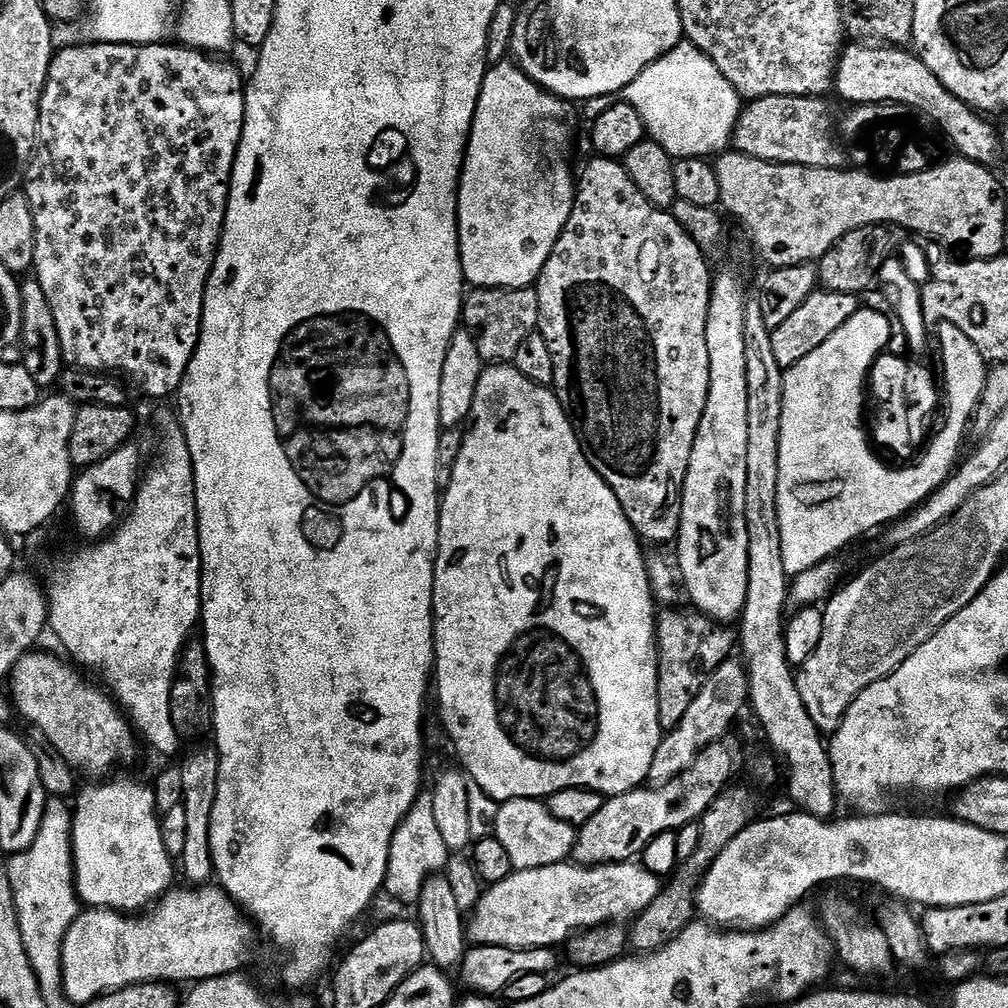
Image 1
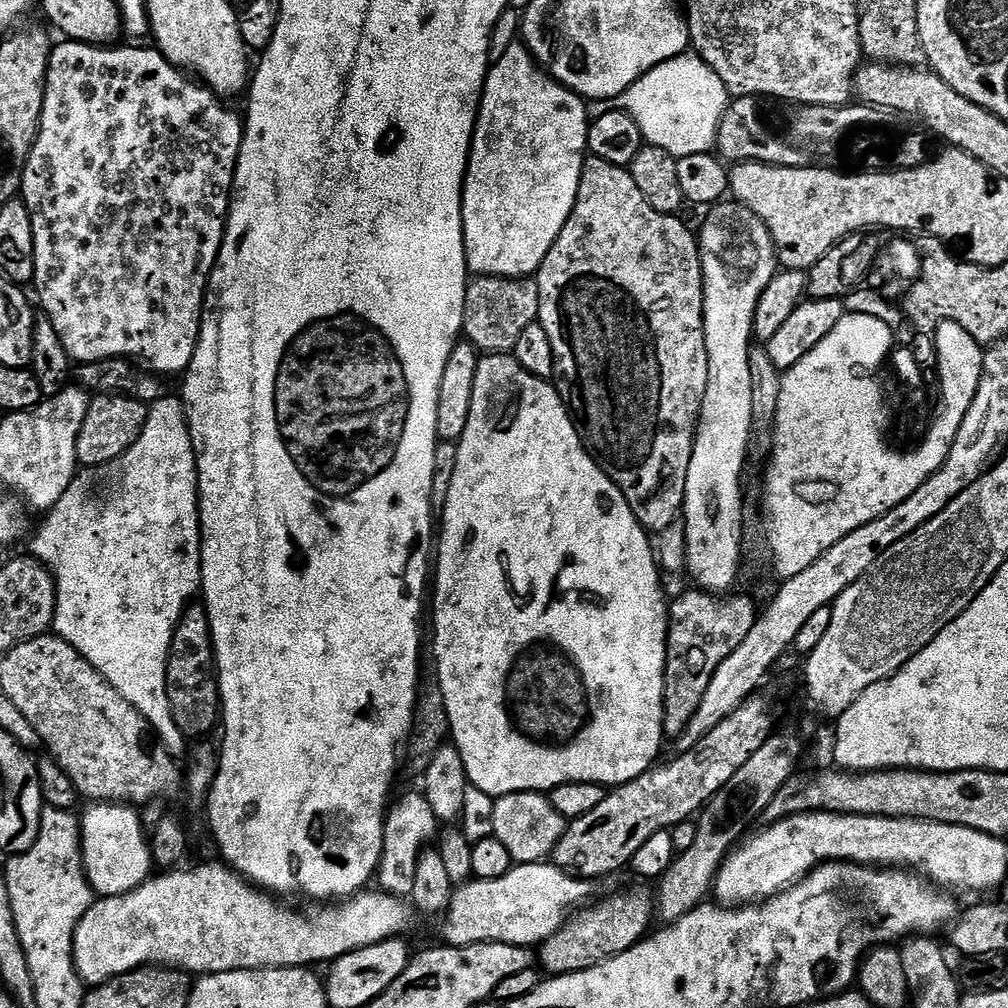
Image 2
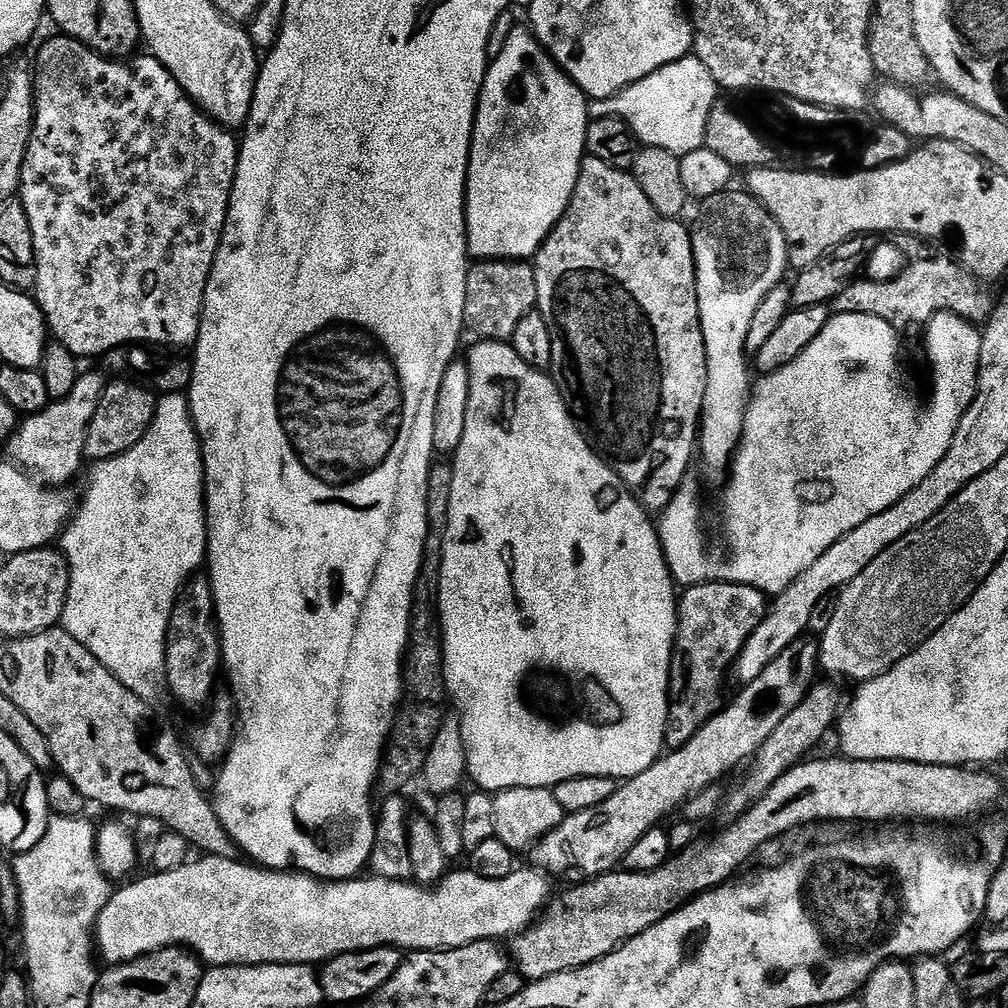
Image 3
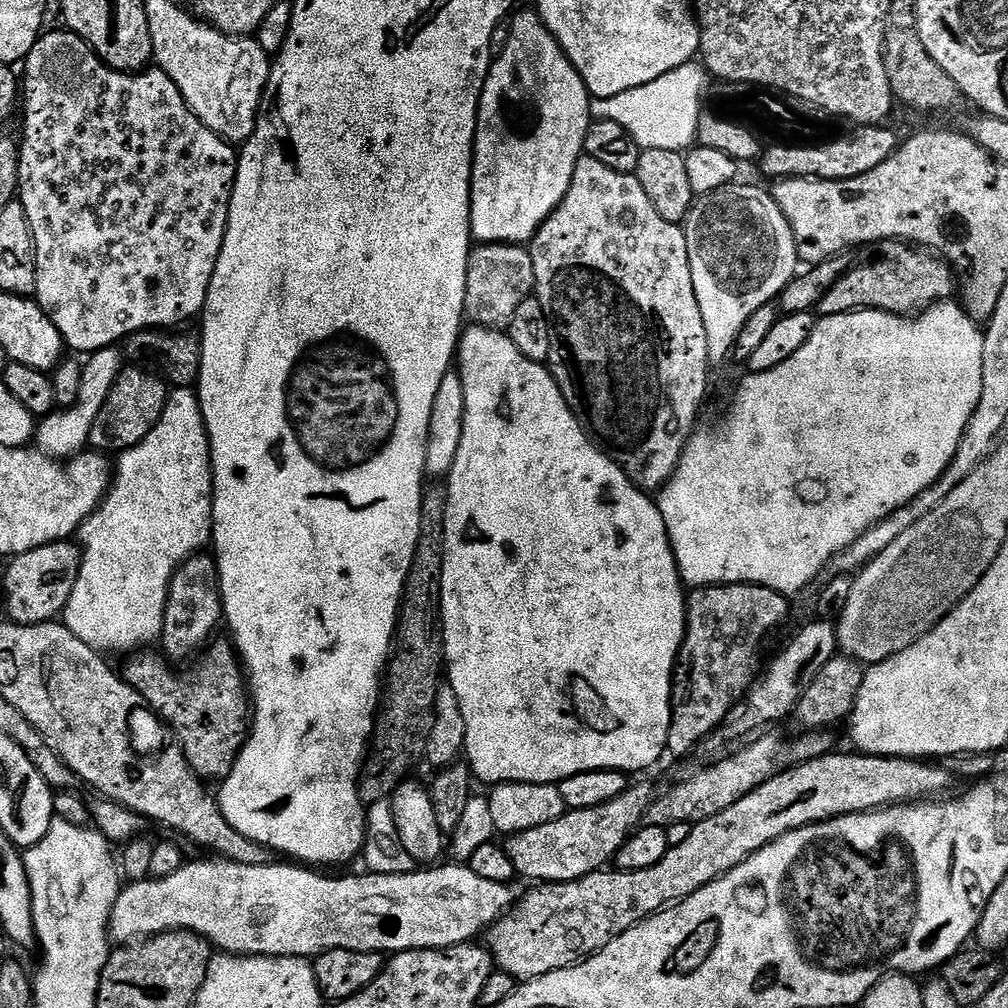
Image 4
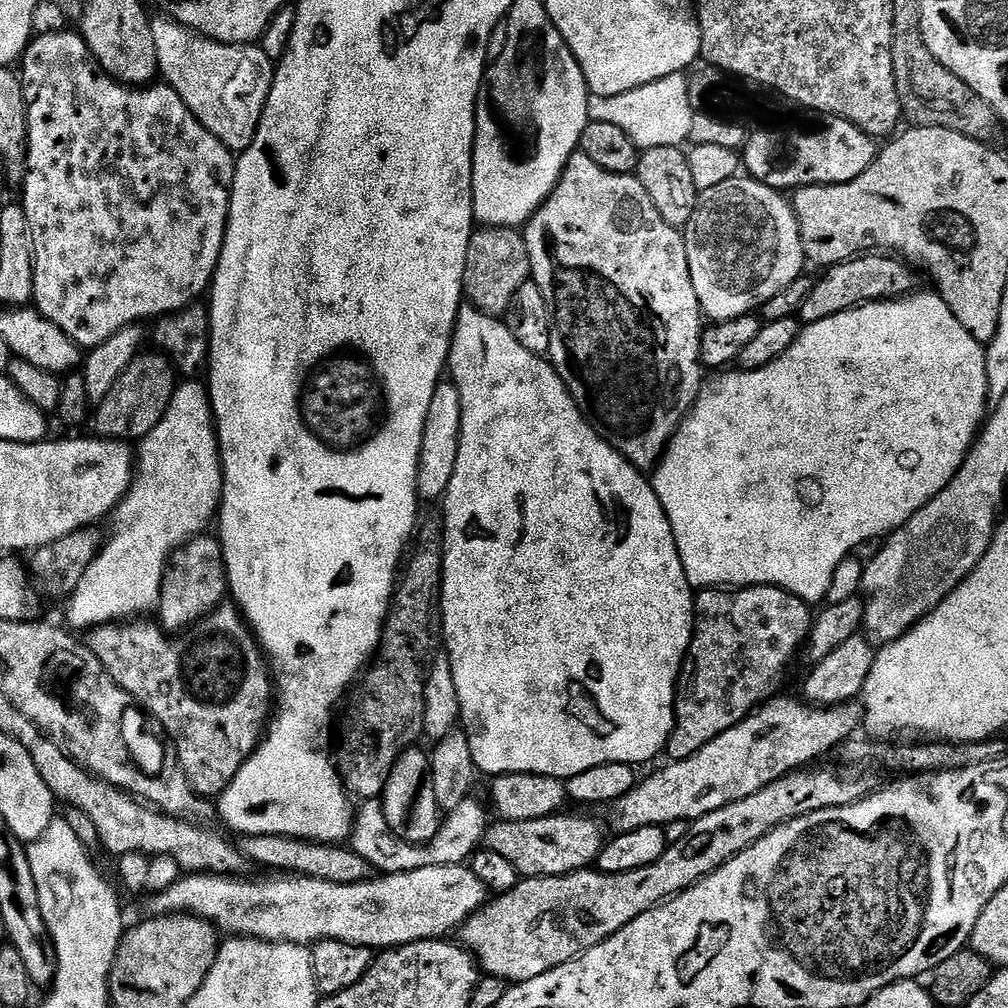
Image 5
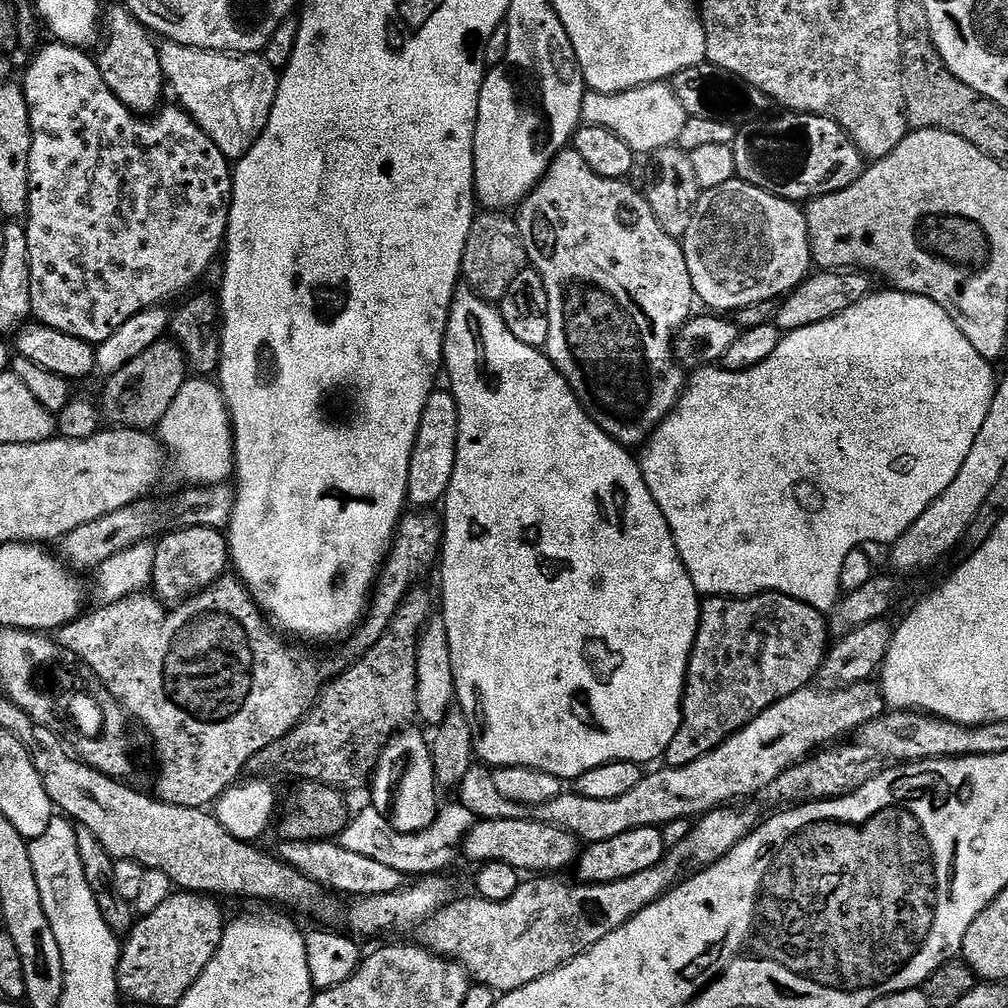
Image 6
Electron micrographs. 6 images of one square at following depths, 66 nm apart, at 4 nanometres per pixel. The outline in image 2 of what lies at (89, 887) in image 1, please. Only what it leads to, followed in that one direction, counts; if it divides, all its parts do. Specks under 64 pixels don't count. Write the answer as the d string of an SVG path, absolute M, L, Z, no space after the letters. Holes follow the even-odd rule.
M96 802L91 807L92 809L82 816L80 842L84 850L84 873L88 875L93 893L101 897L121 896L133 892L135 888L145 884L154 872L152 845L140 820L140 812L124 802Z

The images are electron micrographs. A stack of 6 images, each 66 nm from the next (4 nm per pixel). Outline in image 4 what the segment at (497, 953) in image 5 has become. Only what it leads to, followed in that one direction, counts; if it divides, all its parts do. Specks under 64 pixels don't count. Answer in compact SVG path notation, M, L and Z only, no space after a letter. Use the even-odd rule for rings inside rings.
M836 750L827 756L819 756L784 769L774 778L762 782L762 786L750 790L750 794L738 798L734 806L726 806L722 814L714 814L714 818L706 818L692 825L690 834L683 843L669 847L666 858L662 858L662 862L654 862L654 866L646 866L646 870L601 870L577 880L540 882L529 887L532 889L521 900L519 897L512 907L487 929L486 947L492 953L495 967L510 974L517 982L527 982L554 970L568 968L571 964L579 964L595 952L601 952L610 942L614 942L614 938L618 938L618 934L630 930L654 913L677 904L679 900L690 898L690 894L702 890L702 886L734 870L734 866L746 862L750 854L782 838L782 834L790 834L790 830L798 830L802 826L833 820L846 814L874 812L878 808L891 808L894 804L911 804L940 798L947 793L944 791L954 784L951 774L936 762L903 756L851 755L847 756L846 753Z

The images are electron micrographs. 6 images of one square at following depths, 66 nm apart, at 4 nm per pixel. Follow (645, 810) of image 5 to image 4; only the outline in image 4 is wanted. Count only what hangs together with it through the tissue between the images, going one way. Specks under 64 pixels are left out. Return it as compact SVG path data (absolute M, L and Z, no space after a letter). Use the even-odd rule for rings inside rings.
M824 730L805 731L800 734L804 736L798 737L797 740L783 740L780 736L768 735L772 734L757 735L748 742L753 744L745 743L740 746L745 748L738 749L733 756L728 756L725 760L720 760L717 764L686 777L669 792L664 792L661 796L659 793L648 808L647 823L658 828L667 828L672 823L686 822L694 825L706 818L714 818L714 814L722 814L726 806L734 806L738 798L750 794L750 790L762 786L762 782L774 778L784 769L819 756L827 756L834 748L831 738L827 736L829 733Z

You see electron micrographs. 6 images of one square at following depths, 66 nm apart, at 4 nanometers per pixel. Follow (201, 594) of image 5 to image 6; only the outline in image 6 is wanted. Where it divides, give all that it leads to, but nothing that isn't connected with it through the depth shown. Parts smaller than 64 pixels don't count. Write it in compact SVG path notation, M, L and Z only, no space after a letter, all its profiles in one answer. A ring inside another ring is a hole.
M194 524L180 526L175 530L177 532L165 531L159 537L161 540L155 545L152 571L151 587L155 595L168 606L179 606L191 596L217 584L230 568L228 537L221 529Z

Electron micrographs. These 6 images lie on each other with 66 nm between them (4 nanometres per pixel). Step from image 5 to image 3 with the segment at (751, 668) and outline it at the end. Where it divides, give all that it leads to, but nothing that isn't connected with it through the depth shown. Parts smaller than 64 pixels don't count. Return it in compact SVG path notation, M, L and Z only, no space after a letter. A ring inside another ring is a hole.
M709 582L707 584L695 584L693 588L683 589L676 610L676 641L674 642L674 650L672 651L672 665L670 666L670 678L668 679L668 717L666 718L666 734L664 735L664 742L669 749L686 746L686 742L690 742L690 738L694 738L694 734L698 734L700 727L702 727L711 716L716 715L722 704L720 695L724 692L724 679L726 679L727 676L730 676L730 669L735 665L741 650L746 646L750 634L754 634L756 627L764 621L764 617L768 614L769 607L770 600L765 593L758 591L754 586L746 586L745 584Z

